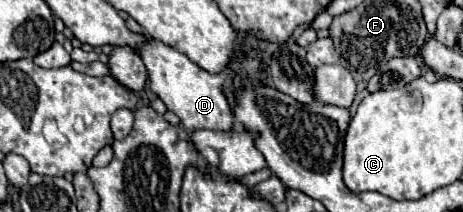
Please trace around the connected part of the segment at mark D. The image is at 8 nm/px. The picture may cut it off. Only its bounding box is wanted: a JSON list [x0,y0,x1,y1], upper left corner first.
[141,38,233,132]

